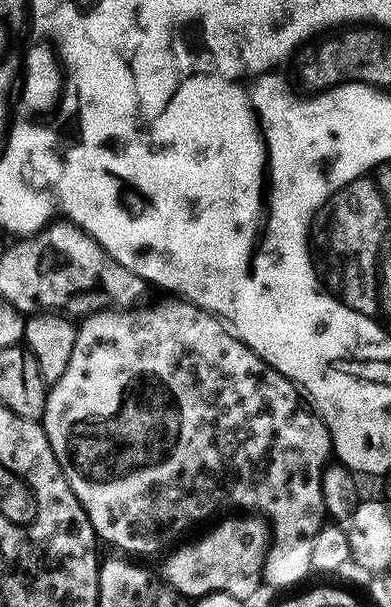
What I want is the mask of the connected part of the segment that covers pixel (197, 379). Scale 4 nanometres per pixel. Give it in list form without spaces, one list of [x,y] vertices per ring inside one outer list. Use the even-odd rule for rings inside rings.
[[[176,304],[180,305],[156,305],[153,309],[142,310],[137,317],[132,311],[117,311],[112,307],[89,312],[83,318],[85,321],[79,322],[76,330],[76,342],[74,351],[70,351],[66,375],[53,382],[49,390],[42,424],[64,477],[70,483],[78,503],[82,503],[97,538],[101,542],[109,541],[128,553],[137,553],[140,557],[156,557],[159,553],[167,554],[177,544],[175,541],[191,527],[192,521],[204,521],[223,509],[232,508],[232,511],[251,511],[266,519],[270,526],[270,544],[268,553],[264,556],[262,574],[265,586],[273,585],[276,589],[291,590],[301,584],[299,581],[311,571],[312,565],[320,573],[338,572],[344,564],[352,561],[352,552],[348,534],[341,526],[335,523],[324,525],[326,514],[320,480],[334,453],[332,437],[324,425],[324,420],[312,411],[307,413],[306,410],[300,409],[296,413],[296,404],[301,397],[297,386],[274,367],[270,367],[250,346],[238,340],[235,333],[231,332],[229,326],[220,318],[198,308],[197,305]]]

